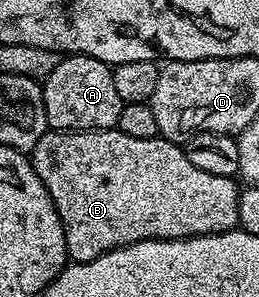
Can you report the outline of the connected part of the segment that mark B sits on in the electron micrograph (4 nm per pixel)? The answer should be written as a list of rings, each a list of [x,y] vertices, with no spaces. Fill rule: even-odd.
[[[116,128],[94,130],[91,132],[59,132],[47,130],[39,142],[35,142],[31,153],[31,163],[35,174],[47,186],[47,194],[51,194],[51,202],[55,202],[55,210],[63,222],[65,231],[65,245],[69,251],[70,261],[82,264],[99,258],[104,252],[110,252],[113,248],[122,248],[125,244],[134,244],[140,240],[186,240],[192,236],[214,236],[220,232],[232,232],[238,227],[239,198],[241,188],[238,181],[231,176],[220,176],[219,174],[207,174],[198,170],[185,153],[180,143],[164,138],[127,138],[127,134],[118,132]]]

